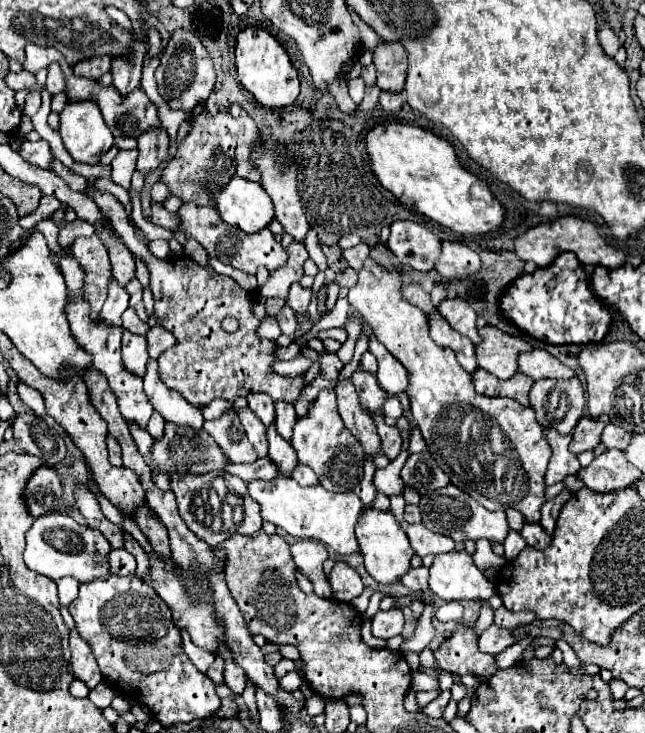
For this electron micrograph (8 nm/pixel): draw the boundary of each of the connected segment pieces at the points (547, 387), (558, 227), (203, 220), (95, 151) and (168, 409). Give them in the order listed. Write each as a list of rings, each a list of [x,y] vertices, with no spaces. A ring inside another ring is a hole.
[[[579,378],[571,380],[537,380],[531,386],[531,408],[543,428],[555,428],[571,434],[583,416],[585,396]]]
[[[563,216],[551,222],[537,224],[529,228],[525,234],[515,238],[515,254],[521,260],[531,260],[537,266],[549,266],[561,252],[573,252],[581,264],[593,264],[593,266],[605,266],[605,268],[617,268],[625,262],[625,252],[609,246],[597,232],[595,224],[591,220],[583,220],[577,216]]]
[[[193,202],[183,204],[179,216],[181,216],[181,228],[179,228],[181,234],[185,234],[187,238],[195,238],[207,250],[209,256],[221,260],[223,264],[231,264],[241,272],[255,274],[259,266],[267,266],[269,270],[275,270],[287,262],[287,252],[281,248],[281,244],[275,240],[269,228],[259,230],[255,234],[247,234],[239,230],[239,226],[227,226],[219,218],[219,214],[215,214],[213,206],[197,206]]]
[[[67,102],[59,126],[65,150],[75,162],[99,164],[101,156],[113,146],[113,134],[107,128],[95,102]]]
[[[149,360],[143,382],[145,382],[145,394],[153,410],[159,412],[165,422],[171,422],[175,426],[191,426],[195,430],[203,426],[201,410],[191,406],[179,392],[163,386],[157,372],[157,360]]]

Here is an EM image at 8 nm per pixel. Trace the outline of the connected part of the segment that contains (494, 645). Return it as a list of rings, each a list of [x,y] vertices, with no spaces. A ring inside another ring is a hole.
[[[491,624],[489,628],[485,628],[485,632],[479,636],[479,650],[483,650],[485,654],[499,654],[505,648],[521,642],[523,638],[513,636],[511,630],[505,630],[497,624]]]

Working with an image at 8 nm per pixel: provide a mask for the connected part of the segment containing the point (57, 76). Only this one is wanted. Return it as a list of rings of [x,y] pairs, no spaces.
[[[49,66],[46,88],[51,96],[59,94],[59,92],[65,92],[65,80],[63,80],[63,74],[61,74],[59,66]]]

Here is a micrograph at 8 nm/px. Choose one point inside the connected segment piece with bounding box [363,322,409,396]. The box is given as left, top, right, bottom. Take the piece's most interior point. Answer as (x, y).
(393, 378)

